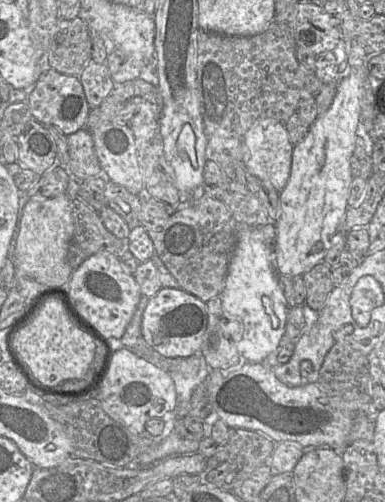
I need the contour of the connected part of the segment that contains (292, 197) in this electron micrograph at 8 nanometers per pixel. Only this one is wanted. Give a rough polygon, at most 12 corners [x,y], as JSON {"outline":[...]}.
{"outline":[[347,72],[293,148],[275,264],[324,262],[354,178],[363,84]]}

